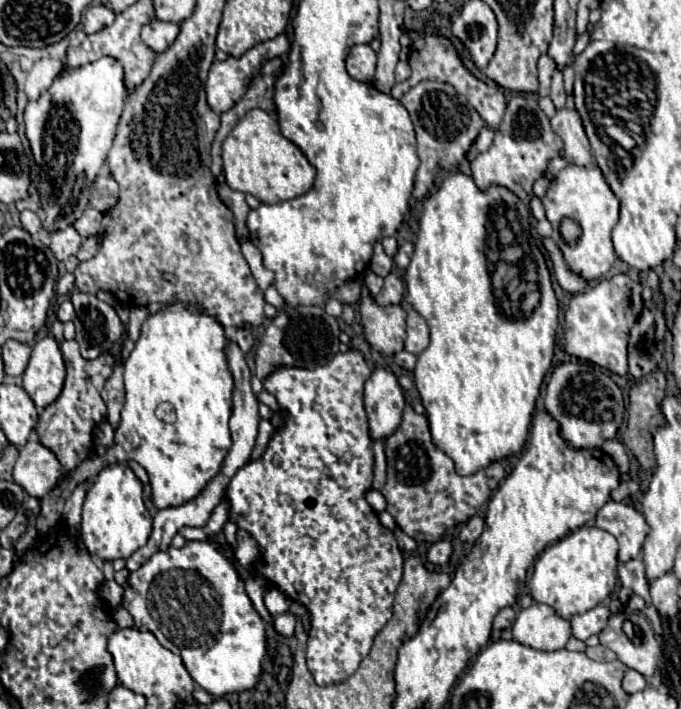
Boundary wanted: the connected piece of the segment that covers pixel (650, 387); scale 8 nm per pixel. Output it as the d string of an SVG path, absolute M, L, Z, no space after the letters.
M655 371L651 375L647 375L647 379L643 379L641 383L633 385L629 391L629 417L627 417L627 431L623 433L623 443L633 451L633 455L637 457L639 465L643 469L651 469L655 467L655 453L653 453L653 431L657 431L665 419L663 413L659 411L661 401L665 397L665 377L661 371Z

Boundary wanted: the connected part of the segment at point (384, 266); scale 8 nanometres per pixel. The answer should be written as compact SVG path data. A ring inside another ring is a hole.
M380 241L374 245L374 253L370 269L377 275L385 278L393 269L393 260L385 254Z

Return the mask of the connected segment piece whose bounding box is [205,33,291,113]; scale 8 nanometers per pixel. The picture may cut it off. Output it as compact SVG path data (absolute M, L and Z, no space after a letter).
M282 33L274 39L269 41L263 41L259 45L255 45L253 49L249 49L241 59L235 59L235 57L229 57L227 61L213 61L211 69L209 69L209 77L207 77L207 83L205 83L205 93L207 93L207 103L209 107L215 111L215 113L223 113L223 111L229 111L247 91L249 87L249 81L253 77L253 73L257 71L257 67L263 65L263 61L271 59L271 57L281 56L287 54L290 51L291 42L285 33Z

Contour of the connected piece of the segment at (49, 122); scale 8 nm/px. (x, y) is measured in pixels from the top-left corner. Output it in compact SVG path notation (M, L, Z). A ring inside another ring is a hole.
M103 57L59 75L37 101L27 105L25 135L39 167L39 205L47 233L69 227L87 209L89 189L111 149L125 95L121 63L113 57Z

